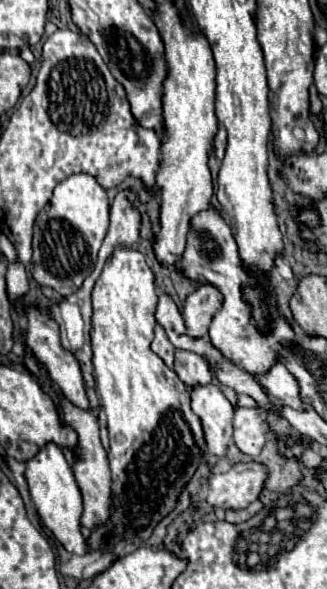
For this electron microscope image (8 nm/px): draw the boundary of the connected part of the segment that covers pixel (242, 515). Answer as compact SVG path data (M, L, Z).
M257 500L257 502L253 502L251 506L247 506L245 510L237 510L237 512L235 512L235 510L227 510L227 512L225 512L225 520L227 520L227 522L233 522L233 524L241 524L241 522L247 522L247 520L249 520L253 514L257 514L261 508L263 508L263 504Z

